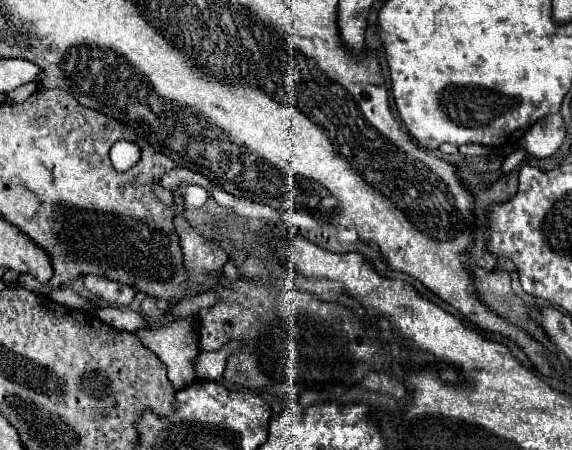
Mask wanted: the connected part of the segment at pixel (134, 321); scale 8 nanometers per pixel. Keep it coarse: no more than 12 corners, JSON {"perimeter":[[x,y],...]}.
{"perimeter":[[99,309],[97,317],[117,331],[147,325],[131,309]]}

